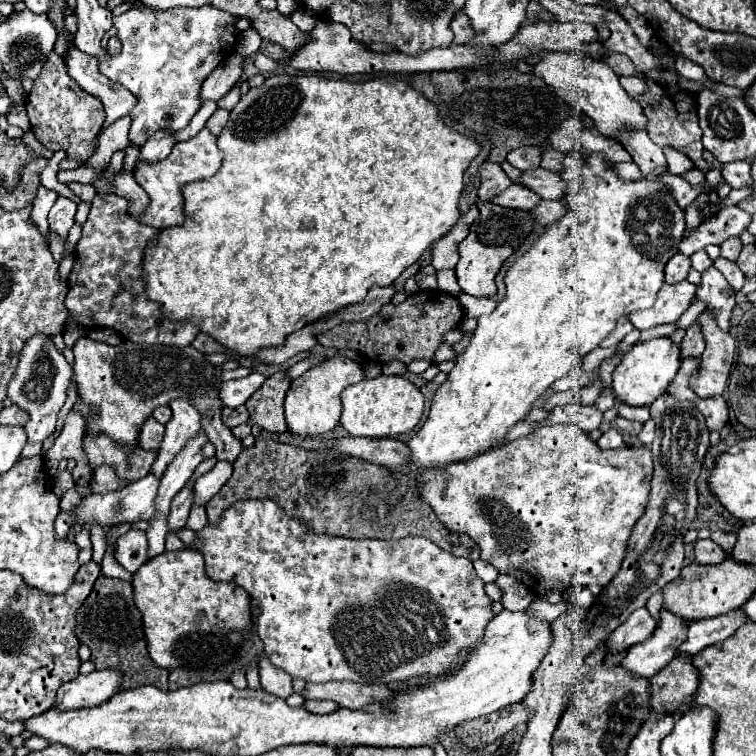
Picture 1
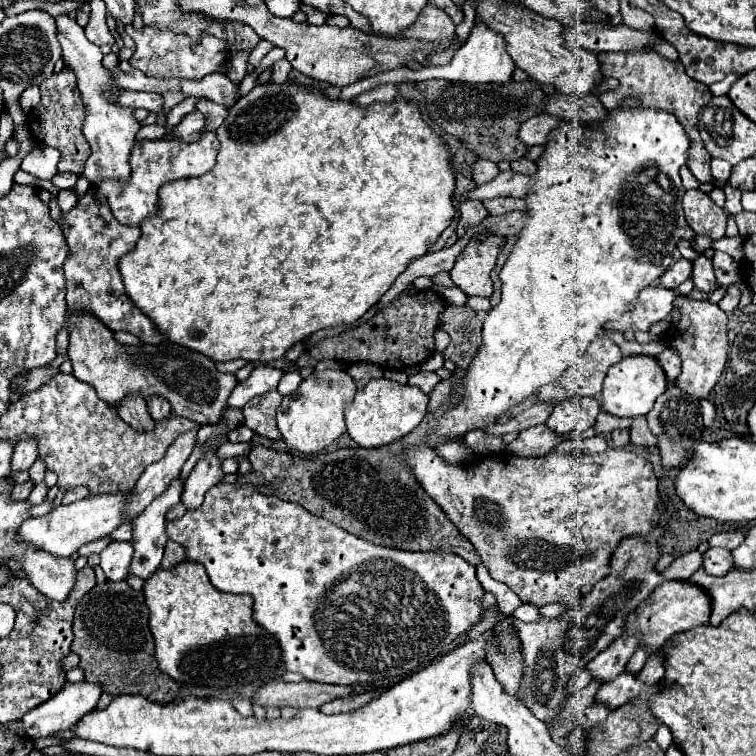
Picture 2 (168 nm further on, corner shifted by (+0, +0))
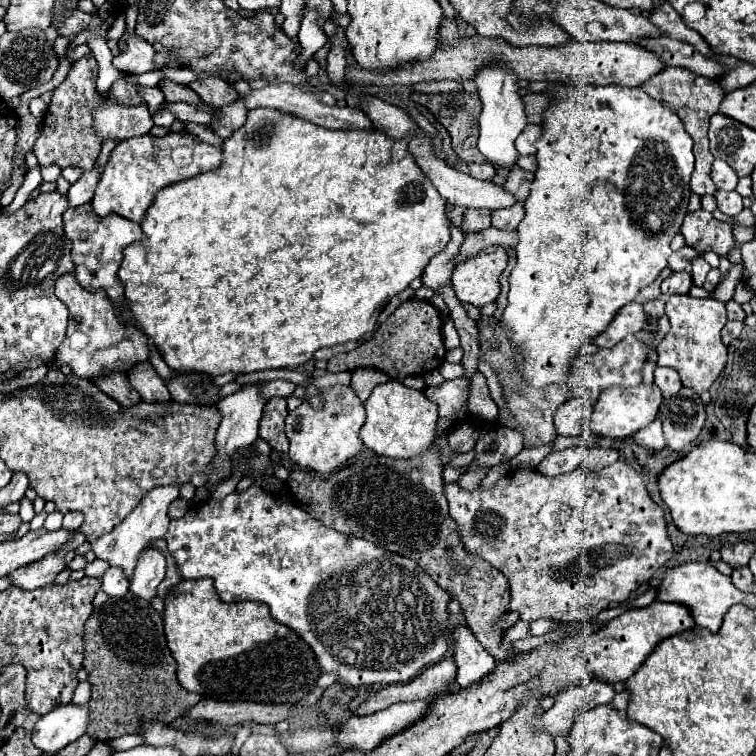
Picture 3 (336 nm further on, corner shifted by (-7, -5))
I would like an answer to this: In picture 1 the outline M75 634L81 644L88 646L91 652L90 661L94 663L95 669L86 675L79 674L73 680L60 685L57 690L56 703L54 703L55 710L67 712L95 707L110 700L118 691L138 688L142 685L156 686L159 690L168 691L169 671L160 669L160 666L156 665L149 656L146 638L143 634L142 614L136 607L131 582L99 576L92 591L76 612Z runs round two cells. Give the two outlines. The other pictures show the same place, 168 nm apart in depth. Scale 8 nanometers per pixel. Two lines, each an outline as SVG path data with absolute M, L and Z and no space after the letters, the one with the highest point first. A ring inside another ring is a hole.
M99 576L92 591L76 612L75 634L81 644L88 646L91 652L90 661L94 663L96 670L111 669L121 674L122 682L119 691L138 688L142 685L156 686L159 690L168 691L169 671L160 669L160 666L156 665L149 656L146 638L143 634L142 614L136 607L131 582Z
M94 669L86 675L79 674L79 676L76 676L73 680L69 680L68 682L64 682L63 685L60 685L60 688L57 690L54 709L60 712L67 712L98 706L103 702L110 700L110 698L119 691L121 682L121 674L118 671L111 669Z

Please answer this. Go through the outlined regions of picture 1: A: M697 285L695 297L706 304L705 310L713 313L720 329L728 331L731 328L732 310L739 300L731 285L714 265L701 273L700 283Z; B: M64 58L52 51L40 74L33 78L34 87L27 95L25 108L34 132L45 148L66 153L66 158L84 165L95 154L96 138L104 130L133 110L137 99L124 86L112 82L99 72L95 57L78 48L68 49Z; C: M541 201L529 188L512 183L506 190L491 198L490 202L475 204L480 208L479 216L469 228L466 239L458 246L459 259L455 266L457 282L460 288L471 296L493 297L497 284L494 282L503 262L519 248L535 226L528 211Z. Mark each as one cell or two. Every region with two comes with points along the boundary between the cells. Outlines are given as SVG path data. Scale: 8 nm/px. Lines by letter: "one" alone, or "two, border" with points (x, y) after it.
A: one
B: two, border (63, 58), (67, 73), (103, 105), (105, 119), (101, 125), (102, 129)
C: two, border (490, 202), (492, 201), (503, 207), (527, 211)

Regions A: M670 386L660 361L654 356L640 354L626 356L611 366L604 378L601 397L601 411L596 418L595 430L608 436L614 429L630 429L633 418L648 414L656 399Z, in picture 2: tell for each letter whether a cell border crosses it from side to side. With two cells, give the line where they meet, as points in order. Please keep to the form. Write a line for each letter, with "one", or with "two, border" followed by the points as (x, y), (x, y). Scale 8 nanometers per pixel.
A: two, border (601, 410), (604, 409), (616, 416), (632, 418)

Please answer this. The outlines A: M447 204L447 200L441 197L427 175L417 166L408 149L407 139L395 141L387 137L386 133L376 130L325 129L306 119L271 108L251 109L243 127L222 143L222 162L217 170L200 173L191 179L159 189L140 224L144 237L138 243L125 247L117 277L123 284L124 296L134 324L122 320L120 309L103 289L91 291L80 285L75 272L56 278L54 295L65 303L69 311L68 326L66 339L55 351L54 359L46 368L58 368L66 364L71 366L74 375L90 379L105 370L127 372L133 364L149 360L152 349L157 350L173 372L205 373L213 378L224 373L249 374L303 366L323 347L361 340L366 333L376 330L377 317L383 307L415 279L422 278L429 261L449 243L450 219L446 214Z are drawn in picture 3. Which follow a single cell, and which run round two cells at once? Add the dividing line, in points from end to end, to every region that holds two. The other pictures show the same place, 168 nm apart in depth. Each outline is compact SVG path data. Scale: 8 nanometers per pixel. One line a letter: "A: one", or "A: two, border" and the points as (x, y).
A: two, border (133, 324), (148, 338), (152, 348)

